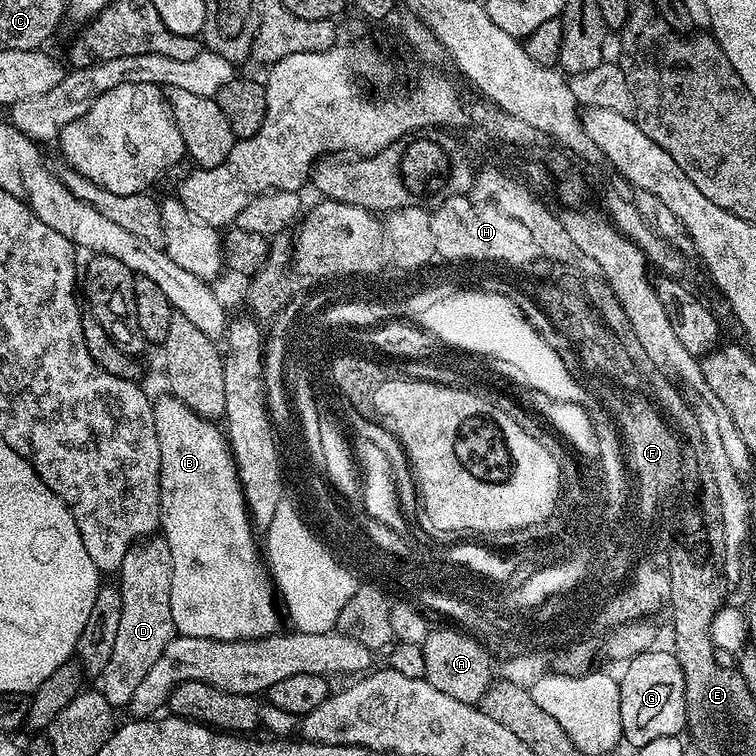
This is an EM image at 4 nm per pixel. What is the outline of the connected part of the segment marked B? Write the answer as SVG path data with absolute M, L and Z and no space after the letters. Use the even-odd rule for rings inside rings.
M163 394L164 396L155 397L152 400L152 413L154 414L154 422L156 423L156 433L158 434L158 446L160 447L160 528L164 540L168 544L170 550L170 562L172 563L172 577L170 578L170 614L174 618L174 626L177 633L182 636L189 636L190 638L210 638L211 640L261 640L266 635L266 630L272 624L272 615L275 614L276 608L272 605L272 596L274 600L274 585L270 579L270 573L266 567L265 557L262 555L261 545L258 543L257 533L254 531L252 517L248 511L248 503L244 500L244 491L240 485L240 475L236 469L236 460L232 456L232 445L229 443L225 429L219 423L205 420L204 417L199 416L194 410L190 410L190 406L186 406L177 396L171 394Z

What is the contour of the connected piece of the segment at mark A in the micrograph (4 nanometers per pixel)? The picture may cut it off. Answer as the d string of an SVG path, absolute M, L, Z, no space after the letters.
M433 627L423 644L420 645L423 657L426 658L426 674L424 679L430 682L430 686L434 686L434 690L442 690L442 694L455 698L457 702L466 702L467 704L479 705L480 699L486 694L486 690L494 682L494 662L488 657L488 652L476 640L471 640L467 636L467 631L458 630L455 632L452 628L436 628Z

